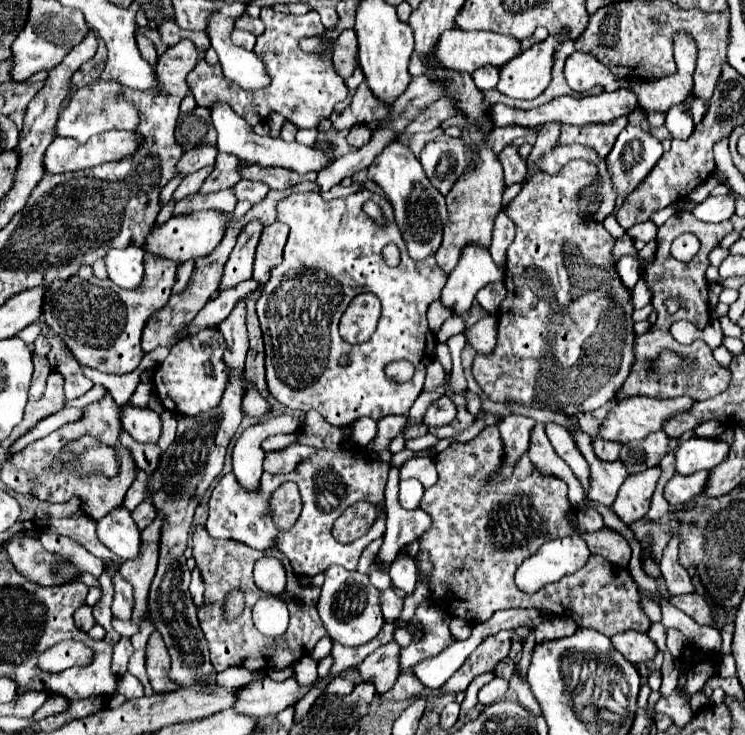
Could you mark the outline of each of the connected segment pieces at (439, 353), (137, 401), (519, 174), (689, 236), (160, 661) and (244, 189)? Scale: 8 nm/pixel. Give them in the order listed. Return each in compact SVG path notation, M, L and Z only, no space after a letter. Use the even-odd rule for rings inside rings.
M437 343L435 359L441 362L445 373L448 374L452 370L452 359L448 346L445 343Z
M140 383L130 398L130 403L136 407L146 408L148 401L155 394L156 391L152 383Z
M511 144L511 146L503 148L503 152L499 154L499 162L505 170L505 184L507 186L511 186L515 182L523 182L523 176L527 174L527 162L521 158L519 146Z
M692 233L682 234L678 236L672 243L672 256L683 262L689 262L691 258L695 258L695 256L697 256L697 252L699 252L699 248L701 248L699 238ZM677 243L685 243L685 245Z
M157 630L149 636L149 642L145 646L145 656L147 656L147 674L149 674L149 682L151 682L153 690L155 692L177 690L177 686L167 676L167 670L171 664L169 652Z
M239 180L235 186L231 186L231 192L235 192L235 198L239 198L239 200L249 200L251 204L255 204L267 196L269 186L261 184L261 182Z

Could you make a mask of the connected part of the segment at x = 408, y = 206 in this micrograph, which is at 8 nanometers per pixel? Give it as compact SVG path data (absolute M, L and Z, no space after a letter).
M391 142L367 170L369 178L385 192L389 204L395 212L397 228L403 232L403 240L407 244L407 252L413 260L425 260L439 250L443 240L443 224L447 222L447 206L445 196L427 180L423 166L415 158L415 154L403 146L401 142Z

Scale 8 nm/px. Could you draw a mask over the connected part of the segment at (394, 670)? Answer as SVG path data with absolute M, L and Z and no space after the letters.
M391 640L389 644L377 648L371 656L367 656L361 664L359 664L359 672L363 674L365 680L369 680L371 676L375 678L375 688L379 694L387 692L397 676L399 676L399 654L401 654L401 646Z

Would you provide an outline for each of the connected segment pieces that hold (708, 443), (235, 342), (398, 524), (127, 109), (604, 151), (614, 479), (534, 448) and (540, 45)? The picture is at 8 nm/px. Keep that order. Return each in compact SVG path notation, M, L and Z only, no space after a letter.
M693 436L677 448L677 466L675 470L683 476L717 468L729 452L729 444L719 438L701 438Z
M243 298L239 304L235 304L235 308L227 316L227 320L223 320L223 324L217 326L219 332L223 334L225 342L227 342L225 362L227 362L227 366L235 374L243 370L247 348L249 348L249 338L247 338L247 328L245 328L245 316L247 316L247 308L245 308L245 298Z
M391 464L389 470L389 480L385 488L385 506L387 506L387 530L383 536L383 546L379 550L379 560L383 564L391 564L395 560L399 548L419 542L419 536L431 528L431 516L423 512L421 508L417 510L405 510L401 508L397 500L397 482L399 482L399 468Z
M95 80L73 92L69 106L57 122L57 136L71 136L79 142L105 130L135 130L139 126L139 106L123 96L123 88L117 80Z
M619 118L609 124L589 124L589 126L567 126L563 124L559 144L583 144L593 148L599 156L607 156L619 136L619 132L627 126L627 118Z
M577 430L577 434L573 436L573 440L577 442L577 448L583 452L585 460L591 466L591 488L589 488L589 498L597 500L601 504L611 504L623 484L623 480L627 480L629 472L627 468L623 468L621 460L615 462L603 462L595 456L595 452L591 452L591 440L585 432Z
M535 424L535 428L531 430L531 442L529 442L529 458L535 466L537 472L541 474L549 474L549 476L555 476L555 478L561 478L569 484L569 496L571 496L571 502L579 508L577 500L583 500L583 490L581 490L581 484L579 480L575 478L575 474L571 472L571 468L567 468L567 464L563 460L559 460L559 456L553 452L555 448L551 448L551 442L547 440L547 434L545 434L545 426L543 424Z
M567 30L557 36L547 36L547 40L533 44L529 50L521 52L501 68L501 80L497 90L511 98L535 98L551 82L551 68L555 48L567 42Z

